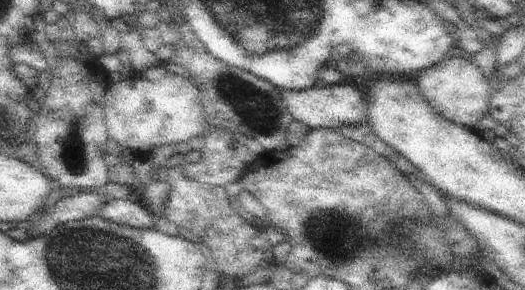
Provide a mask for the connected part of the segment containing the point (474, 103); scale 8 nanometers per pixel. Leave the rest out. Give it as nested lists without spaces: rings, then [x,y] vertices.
[[[448,55],[441,63],[425,69],[425,73],[415,81],[431,107],[449,121],[465,127],[478,129],[483,116],[490,113],[491,85],[484,65],[474,58]]]

